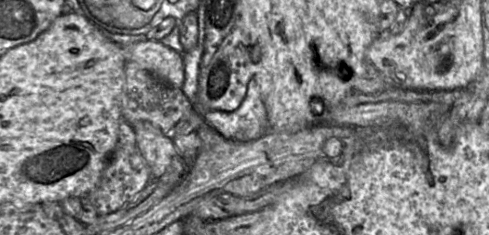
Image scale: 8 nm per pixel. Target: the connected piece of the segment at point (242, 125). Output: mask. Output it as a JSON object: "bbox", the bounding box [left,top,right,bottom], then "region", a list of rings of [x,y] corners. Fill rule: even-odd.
{"bbox":[203,78,269,142],"region":[[[254,78],[249,80],[246,96],[236,110],[211,110],[203,119],[224,138],[238,142],[256,140],[269,131],[265,105]]]}

